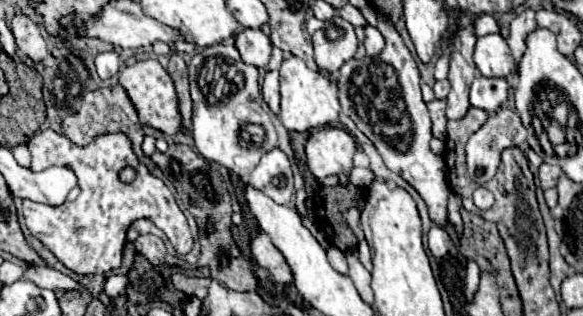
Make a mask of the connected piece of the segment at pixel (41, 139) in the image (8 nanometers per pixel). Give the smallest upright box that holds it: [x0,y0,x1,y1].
[23,130,193,276]

